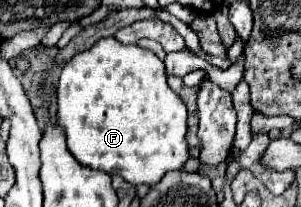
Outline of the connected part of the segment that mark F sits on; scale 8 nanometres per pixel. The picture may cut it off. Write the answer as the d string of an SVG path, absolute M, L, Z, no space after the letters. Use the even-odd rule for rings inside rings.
M102 38L90 50L76 54L64 68L56 88L56 124L66 132L68 150L86 168L120 174L126 182L154 186L170 170L184 170L190 156L186 142L188 112L182 98L168 86L164 62L140 46L124 46L116 38Z

